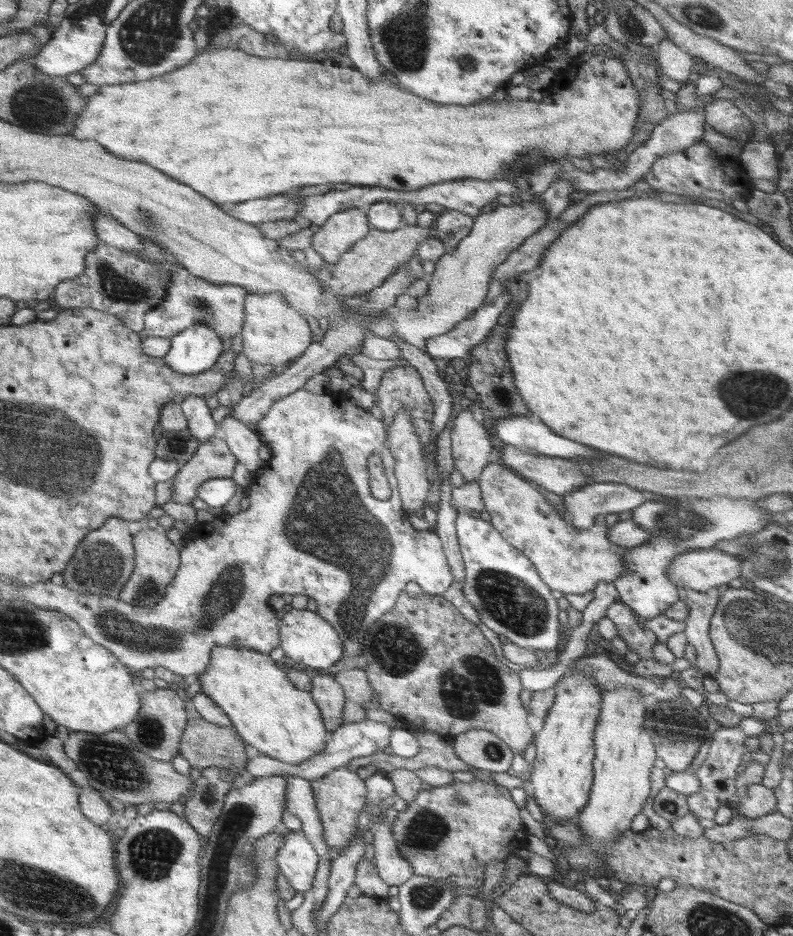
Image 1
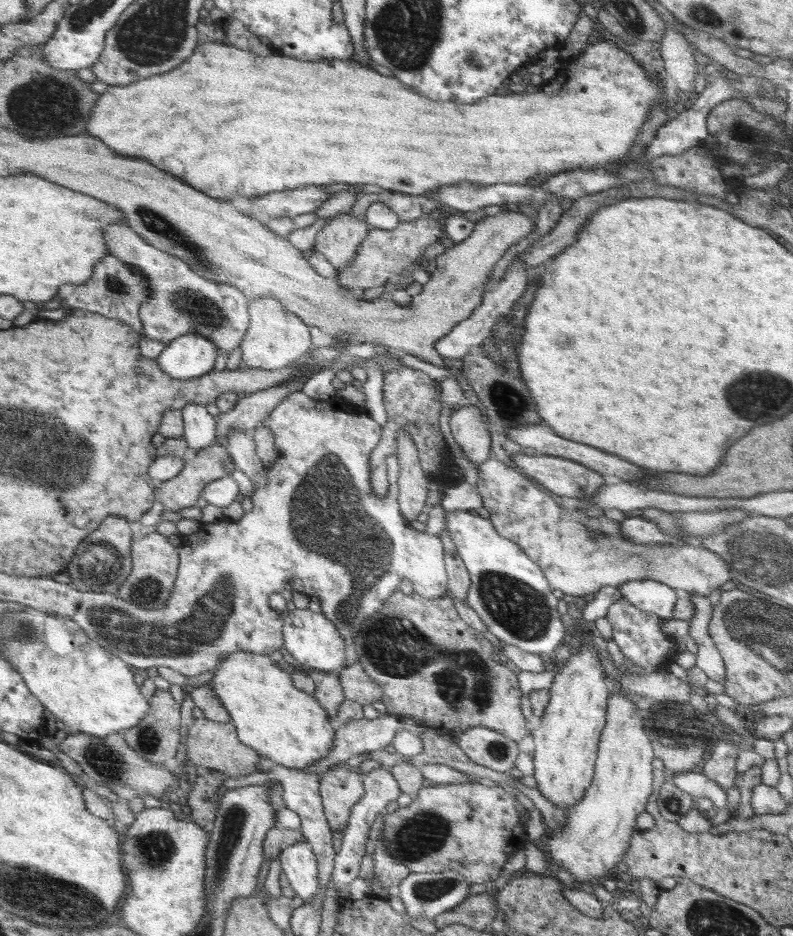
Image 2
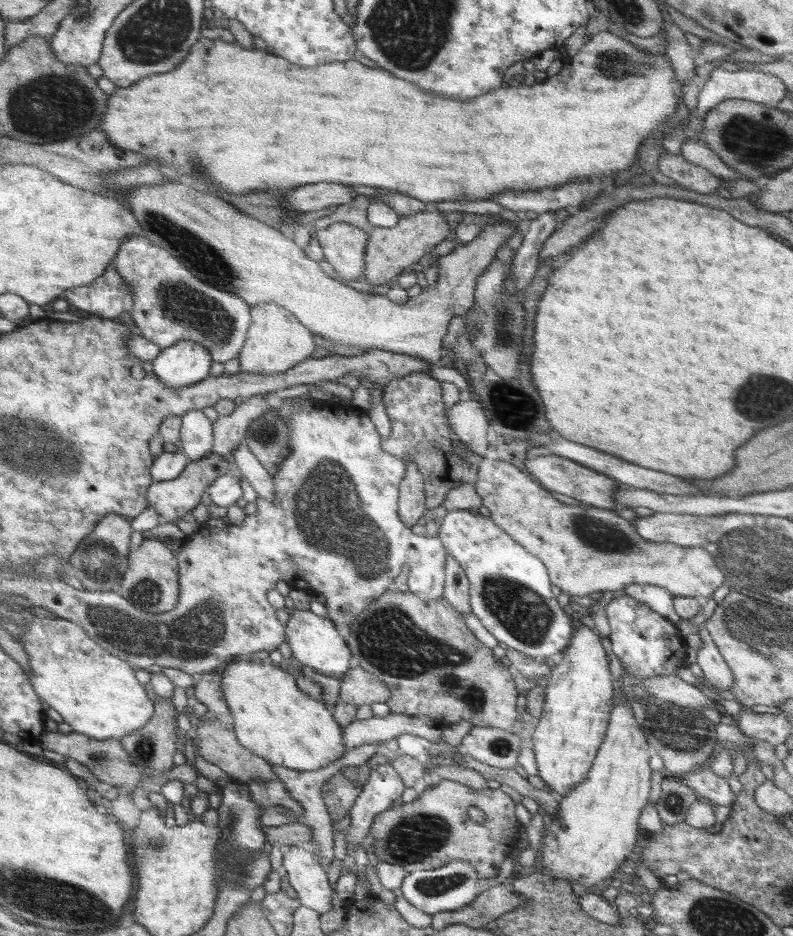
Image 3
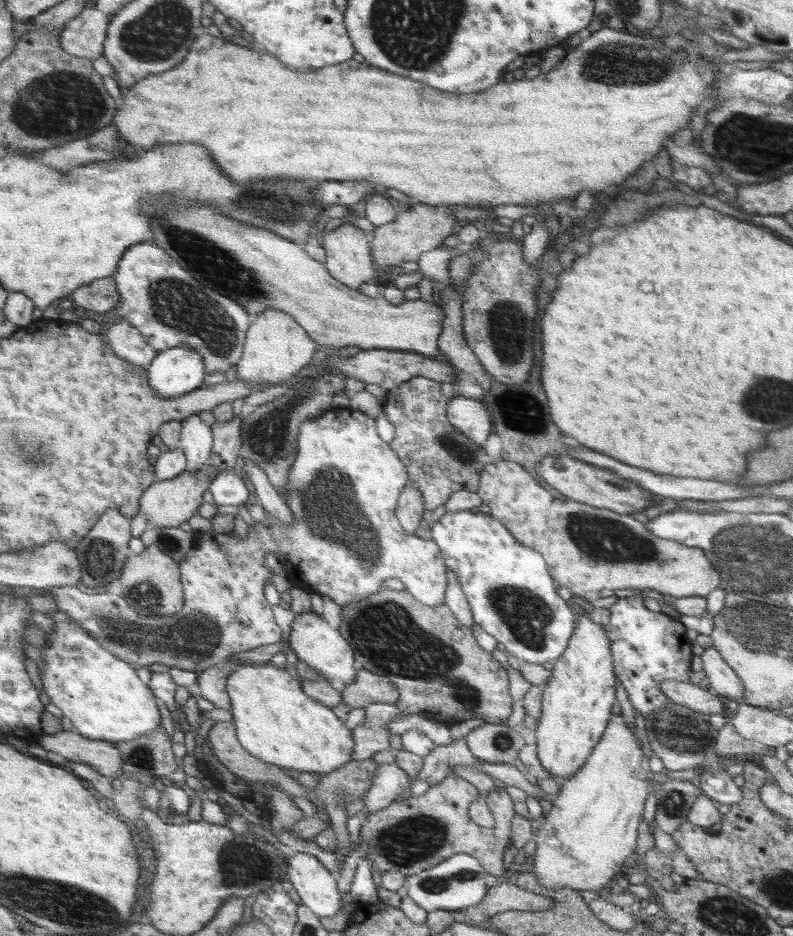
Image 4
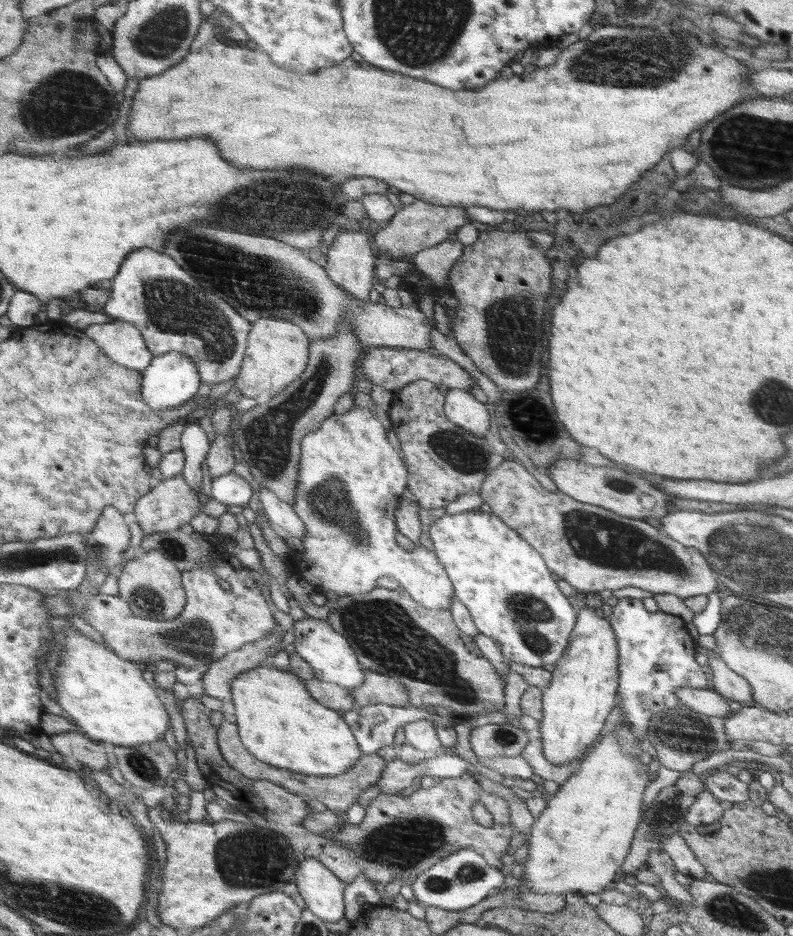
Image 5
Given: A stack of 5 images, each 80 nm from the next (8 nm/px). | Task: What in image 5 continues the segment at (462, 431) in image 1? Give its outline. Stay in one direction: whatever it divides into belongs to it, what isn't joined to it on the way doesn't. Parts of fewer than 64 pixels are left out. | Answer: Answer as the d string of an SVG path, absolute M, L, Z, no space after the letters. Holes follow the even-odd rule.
M449 389L446 393L446 416L468 432L485 437L494 428L491 408L478 402L470 391Z

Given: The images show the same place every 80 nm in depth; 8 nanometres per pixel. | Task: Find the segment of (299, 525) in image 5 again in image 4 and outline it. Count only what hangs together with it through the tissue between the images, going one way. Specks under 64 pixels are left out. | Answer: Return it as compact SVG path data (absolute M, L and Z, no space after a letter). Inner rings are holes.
M246 458L244 460L243 471L246 471L247 480L251 482L251 486L254 486L257 502L263 506L268 514L289 525L293 521L293 516L283 495L268 482L266 474L262 470L258 470L259 468L254 462Z

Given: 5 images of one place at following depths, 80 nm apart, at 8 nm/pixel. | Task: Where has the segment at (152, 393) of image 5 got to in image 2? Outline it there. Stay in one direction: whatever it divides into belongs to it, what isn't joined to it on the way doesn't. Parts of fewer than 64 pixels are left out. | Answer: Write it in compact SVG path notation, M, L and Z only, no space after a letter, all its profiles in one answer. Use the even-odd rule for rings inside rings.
M190 333L167 344L160 357L158 368L174 380L194 380L208 375L218 358L213 341L198 333Z

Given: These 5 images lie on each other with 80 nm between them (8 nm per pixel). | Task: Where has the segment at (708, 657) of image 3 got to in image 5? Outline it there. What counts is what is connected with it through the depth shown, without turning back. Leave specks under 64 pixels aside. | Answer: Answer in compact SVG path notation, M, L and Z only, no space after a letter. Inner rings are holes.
M708 654L707 665L712 670L711 688L718 694L731 701L743 704L755 704L753 702L752 689L748 681L736 674L719 655Z

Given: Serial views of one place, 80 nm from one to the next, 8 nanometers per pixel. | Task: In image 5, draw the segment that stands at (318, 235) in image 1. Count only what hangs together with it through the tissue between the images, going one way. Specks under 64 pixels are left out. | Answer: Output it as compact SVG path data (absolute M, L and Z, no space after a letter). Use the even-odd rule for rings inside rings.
M362 230L340 231L334 235L333 239L332 245L325 250L327 263L324 268L326 268L329 279L344 289L351 297L367 303L370 300L368 292L374 282L374 254L372 254L366 234L362 234Z

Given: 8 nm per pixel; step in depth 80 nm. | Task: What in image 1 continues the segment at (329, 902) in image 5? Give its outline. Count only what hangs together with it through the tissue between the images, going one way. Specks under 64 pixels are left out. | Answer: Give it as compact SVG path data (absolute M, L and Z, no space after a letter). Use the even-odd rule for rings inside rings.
M301 831L284 834L284 844L277 854L278 868L296 892L310 892L316 879L320 857Z

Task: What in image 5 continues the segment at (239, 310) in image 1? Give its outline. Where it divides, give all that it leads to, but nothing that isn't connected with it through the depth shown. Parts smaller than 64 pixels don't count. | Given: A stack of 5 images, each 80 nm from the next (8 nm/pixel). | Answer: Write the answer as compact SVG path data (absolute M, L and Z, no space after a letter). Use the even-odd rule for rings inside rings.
M146 247L128 254L121 270L111 279L112 293L102 312L131 322L141 332L144 344L153 356L168 352L190 356L202 384L215 386L236 380L246 356L250 322L244 320L230 304L222 302L222 296L209 293L206 284L202 284L190 268L182 268L182 264L173 258L170 252Z

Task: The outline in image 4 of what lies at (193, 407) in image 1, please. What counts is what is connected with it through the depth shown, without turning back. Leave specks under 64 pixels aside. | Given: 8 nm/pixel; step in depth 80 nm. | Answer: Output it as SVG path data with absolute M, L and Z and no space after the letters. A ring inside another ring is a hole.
M198 415L181 421L178 448L184 451L186 472L198 472L208 463L213 445L211 427Z

